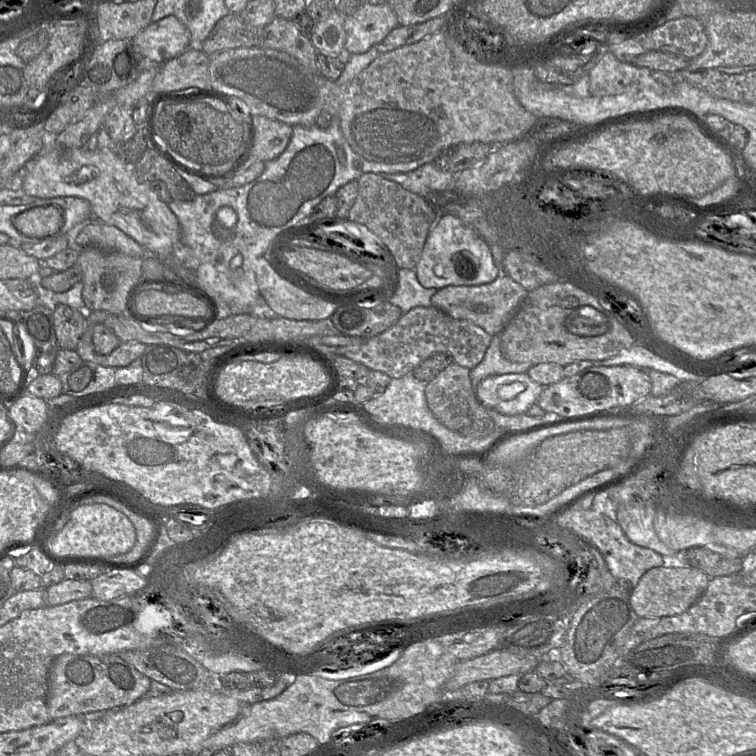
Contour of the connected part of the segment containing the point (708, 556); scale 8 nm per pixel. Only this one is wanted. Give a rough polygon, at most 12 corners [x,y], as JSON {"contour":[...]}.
{"contour":[[704,547],[687,549],[689,567],[710,578],[739,573],[742,558]]}

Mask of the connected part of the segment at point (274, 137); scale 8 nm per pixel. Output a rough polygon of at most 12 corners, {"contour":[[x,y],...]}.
{"contour":[[253,116],[251,152],[263,162],[279,157],[292,126]]}

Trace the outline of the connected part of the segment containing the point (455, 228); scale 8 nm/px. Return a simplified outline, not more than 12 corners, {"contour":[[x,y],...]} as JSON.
{"contour":[[444,213],[415,267],[425,288],[502,273],[490,244]]}

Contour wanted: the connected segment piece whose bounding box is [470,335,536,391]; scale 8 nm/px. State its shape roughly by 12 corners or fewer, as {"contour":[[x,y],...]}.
{"contour":[[492,336],[482,361],[470,370],[475,391],[489,376],[527,373],[536,364],[506,359]]}

